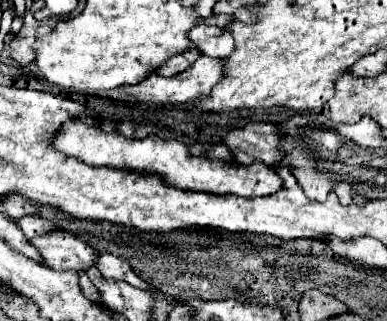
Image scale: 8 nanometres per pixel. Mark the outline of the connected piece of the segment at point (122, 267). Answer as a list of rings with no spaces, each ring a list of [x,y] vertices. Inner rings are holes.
[[[102,251],[102,253],[96,253],[96,265],[98,265],[98,269],[102,271],[104,277],[118,279],[118,281],[128,281],[128,283],[134,285],[134,287],[156,291],[154,287],[146,285],[146,283],[132,271],[132,267],[130,267],[124,259],[120,259],[120,257],[114,257],[114,255]]]

